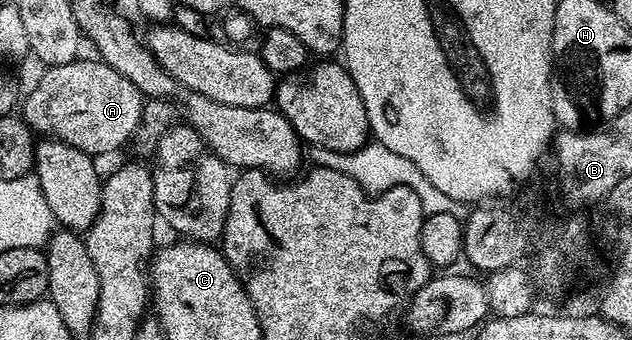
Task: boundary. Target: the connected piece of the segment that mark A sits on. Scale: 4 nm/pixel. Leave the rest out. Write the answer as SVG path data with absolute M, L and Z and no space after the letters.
M97 58L48 66L43 72L38 82L30 88L29 95L26 98L24 95L19 106L20 117L28 124L30 130L45 138L57 138L94 156L113 154L124 146L126 149L132 143L133 135L141 123L143 95L139 88L135 88L135 84L131 84L131 80L127 80L127 76L119 76L115 68Z

